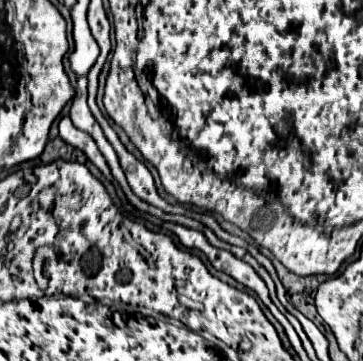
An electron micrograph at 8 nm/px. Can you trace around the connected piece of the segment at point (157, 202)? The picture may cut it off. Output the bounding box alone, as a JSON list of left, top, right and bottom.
[88,94,190,216]

